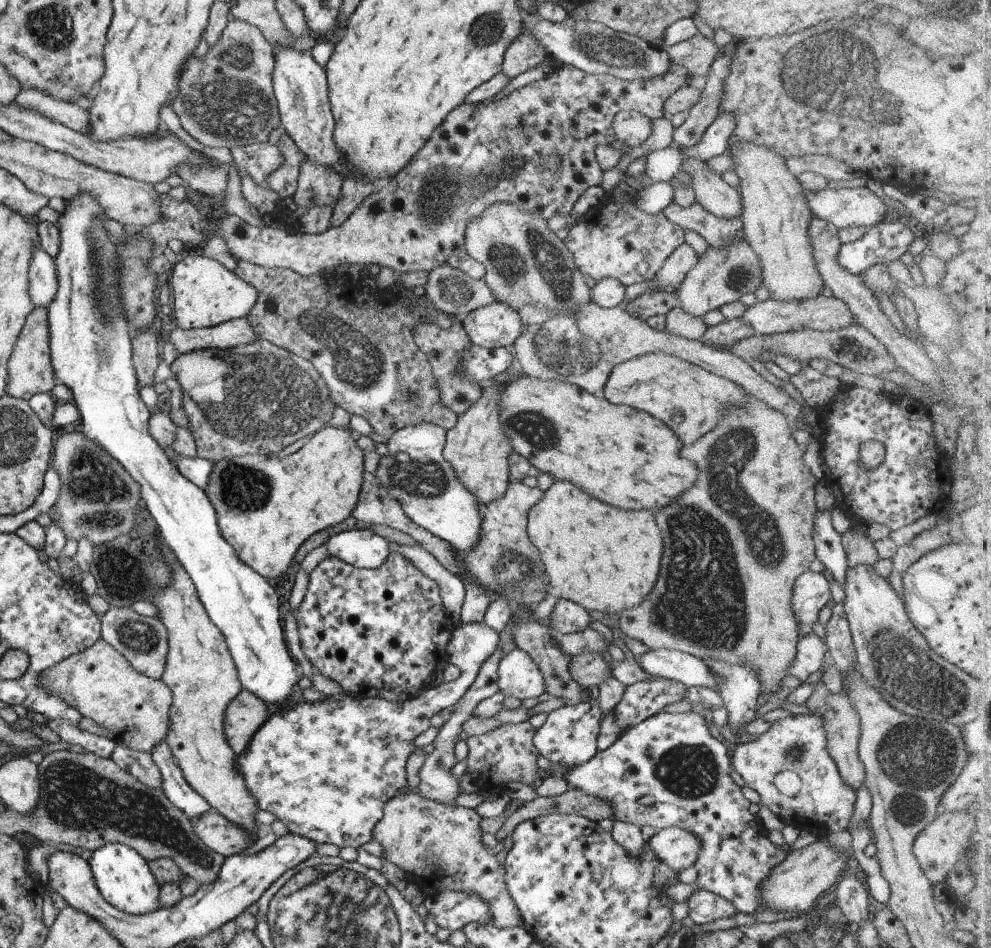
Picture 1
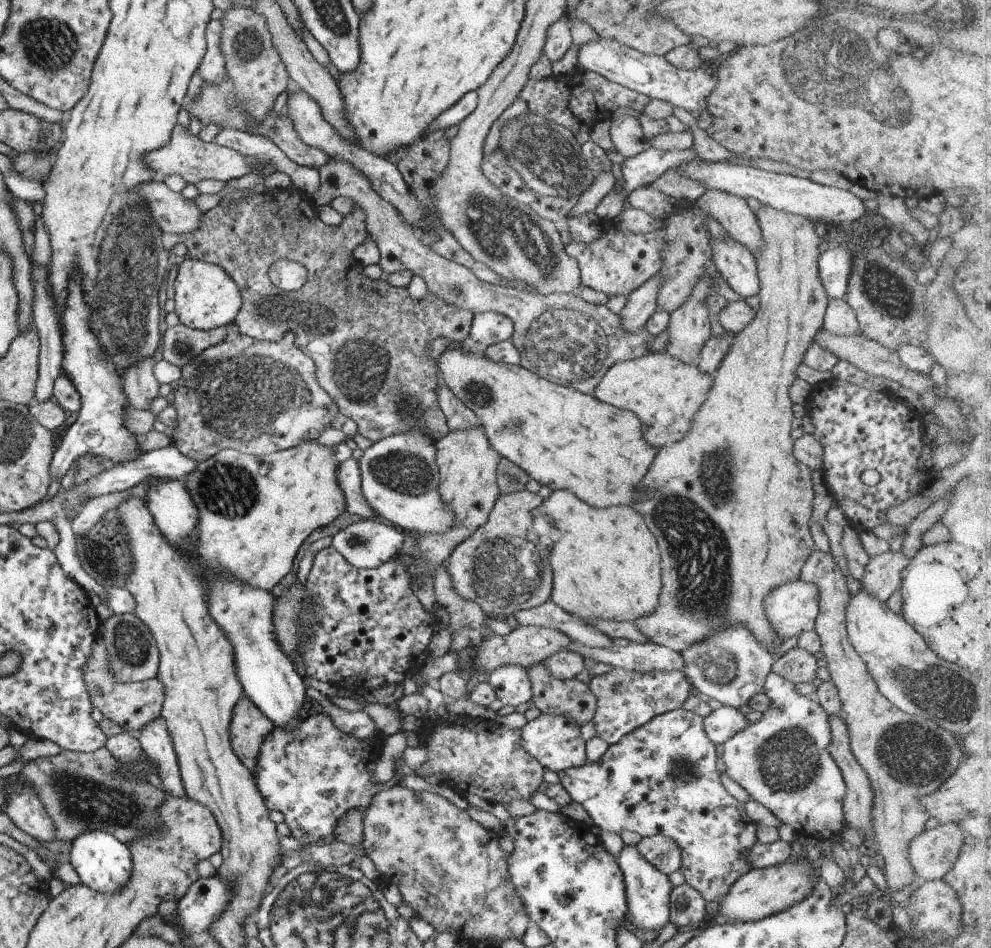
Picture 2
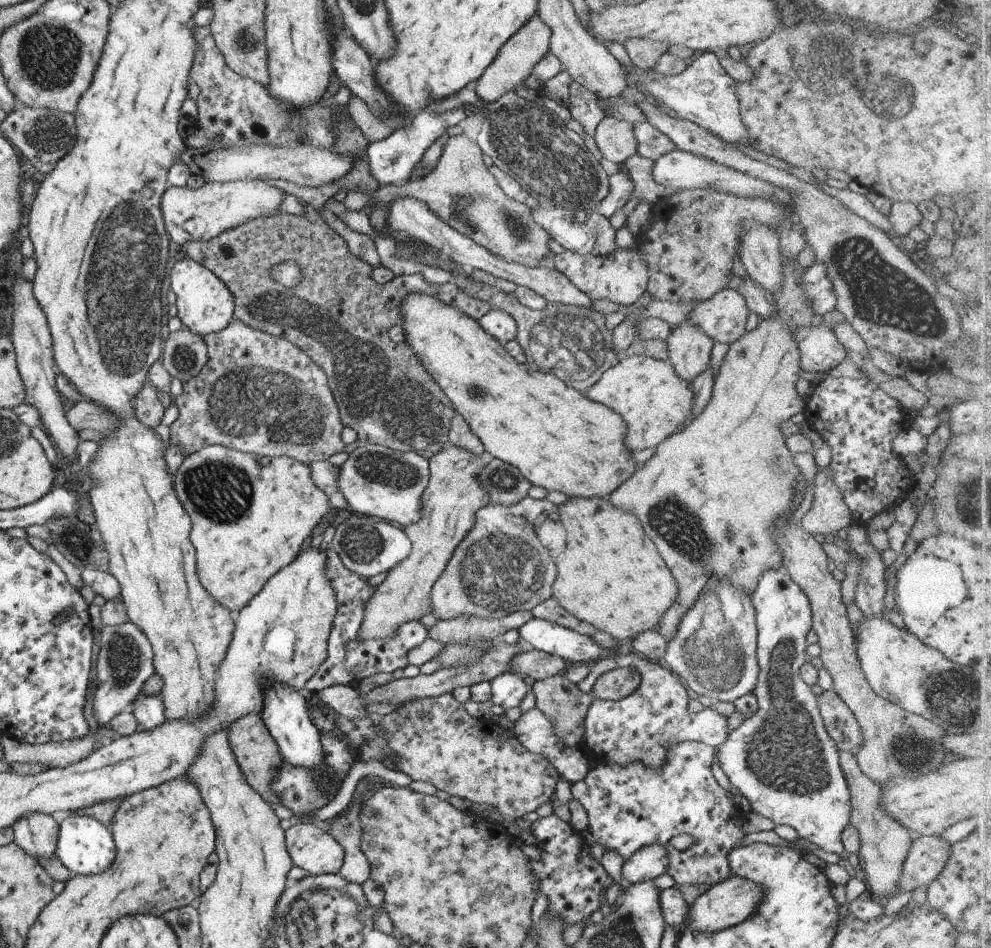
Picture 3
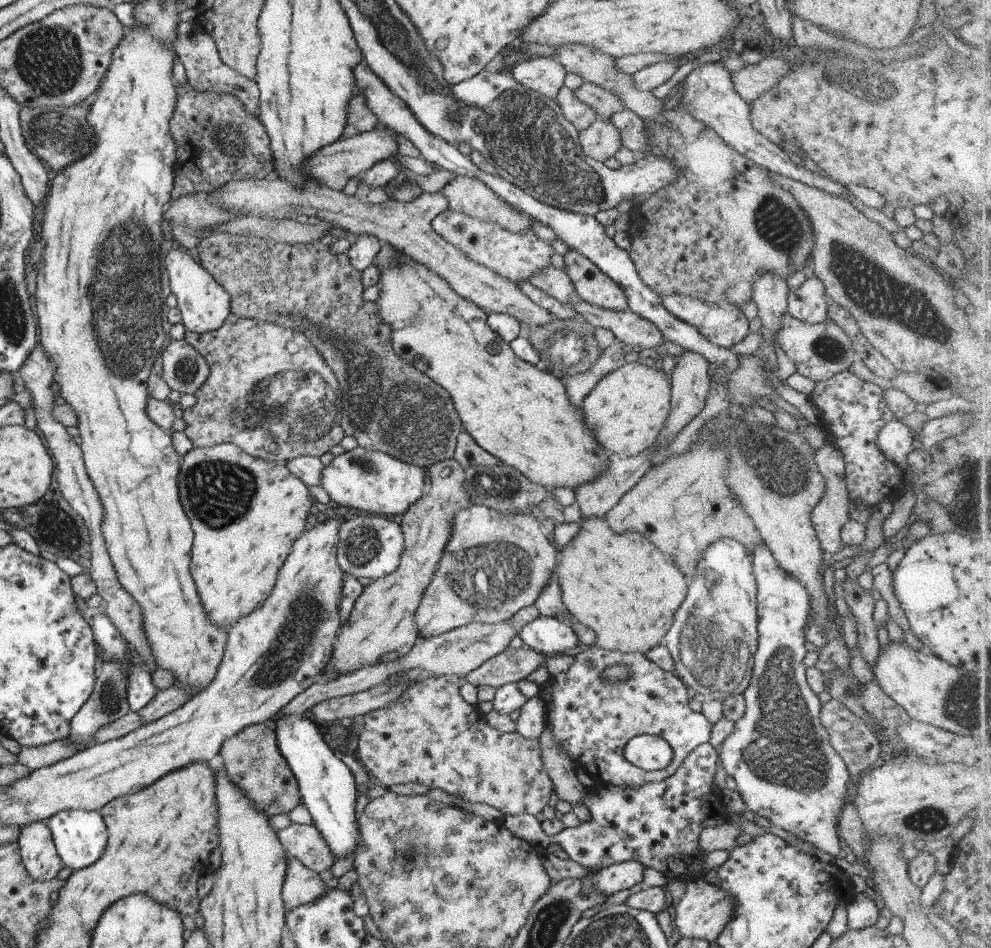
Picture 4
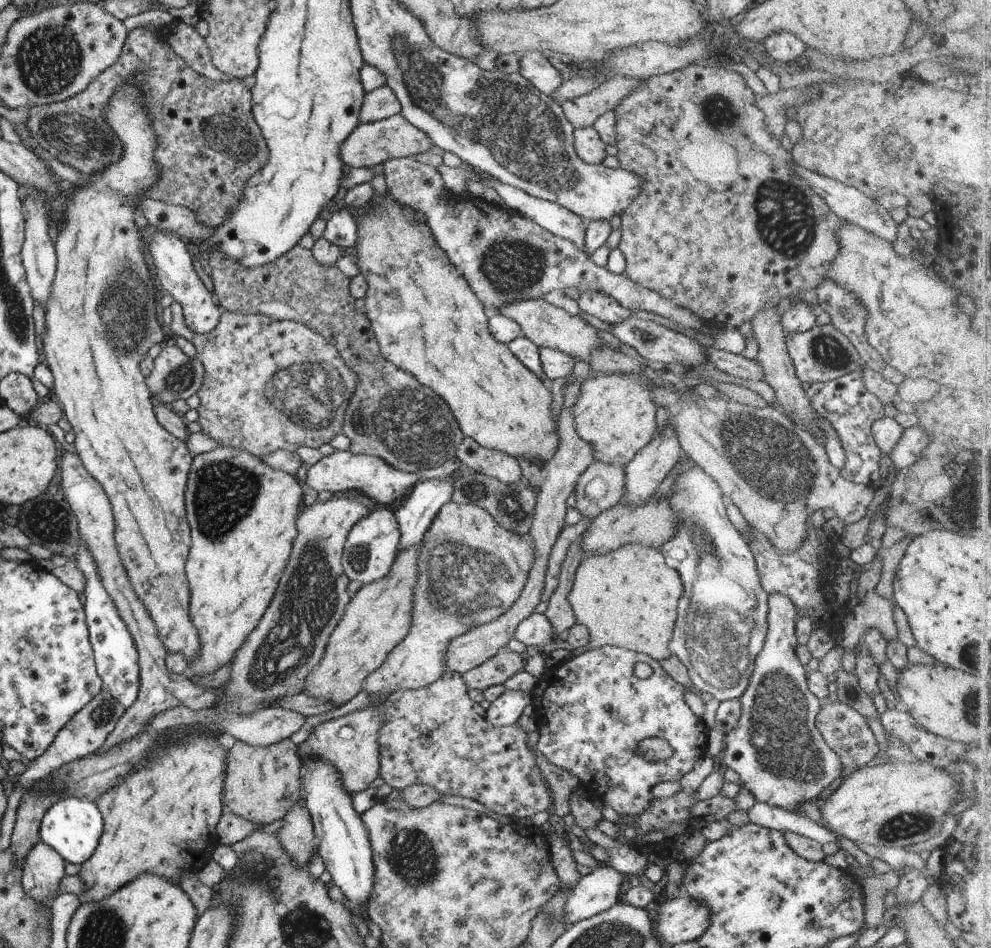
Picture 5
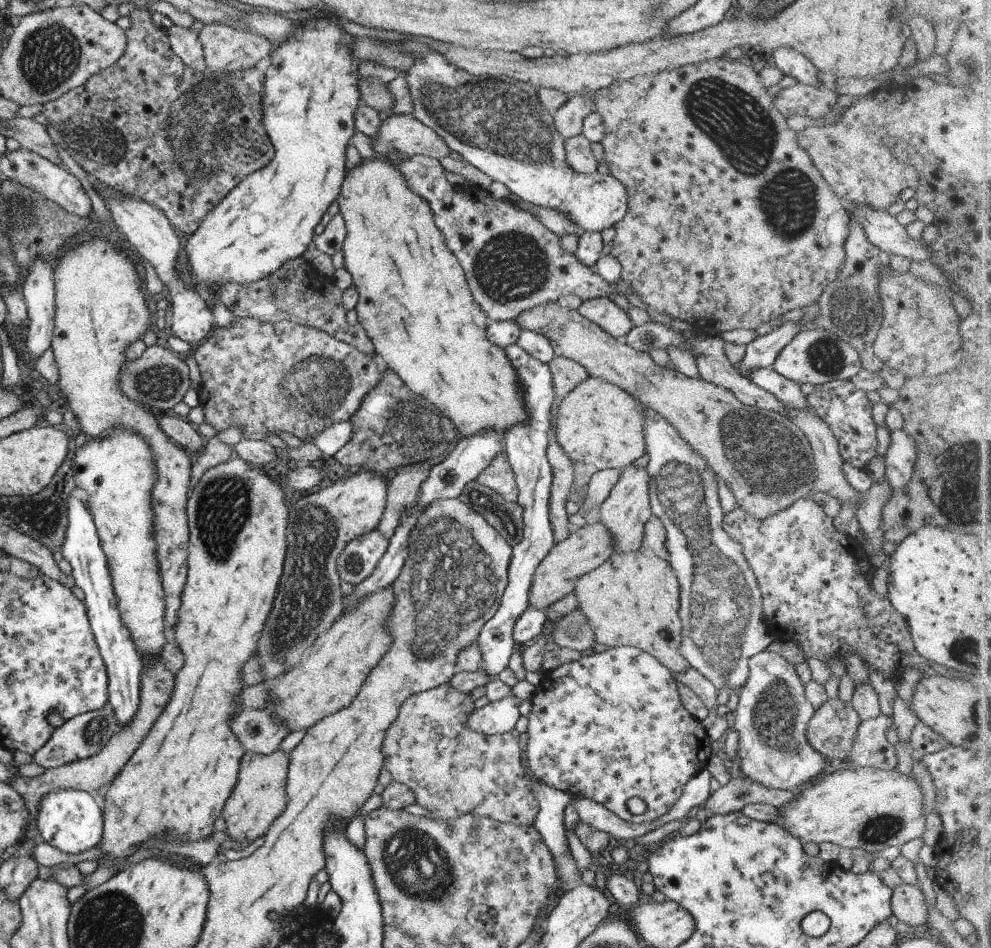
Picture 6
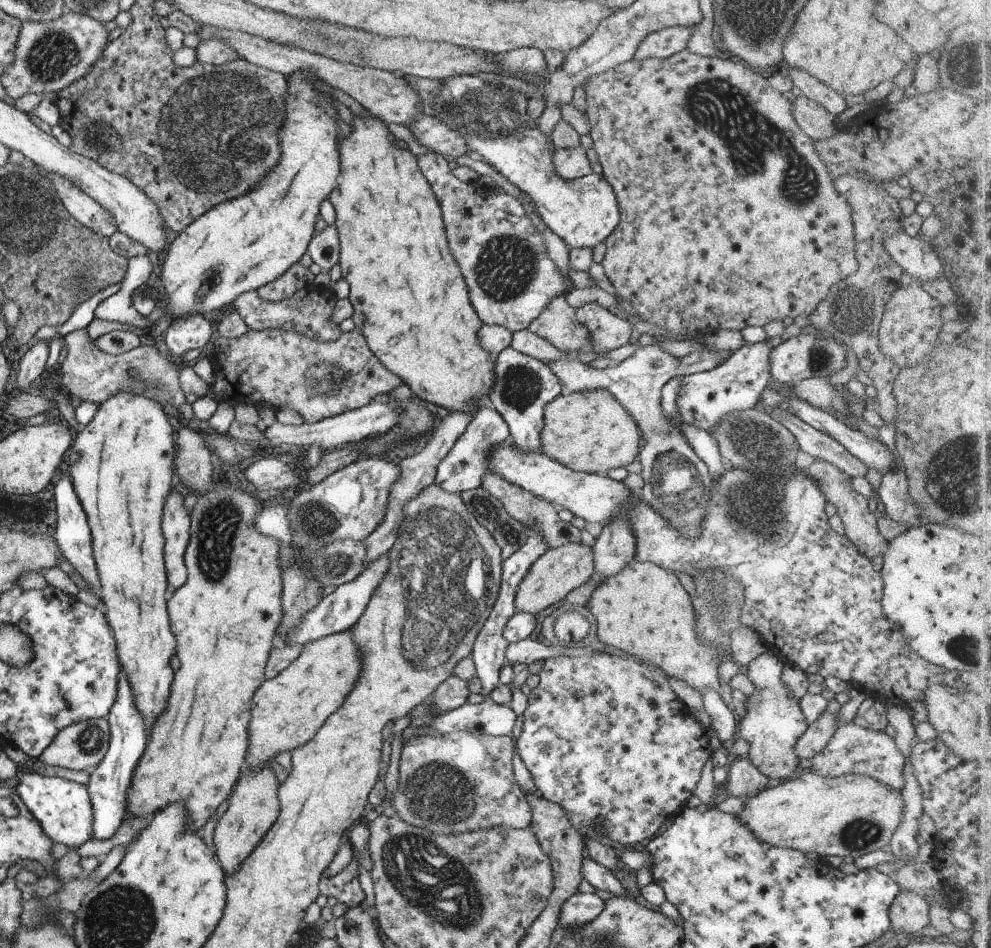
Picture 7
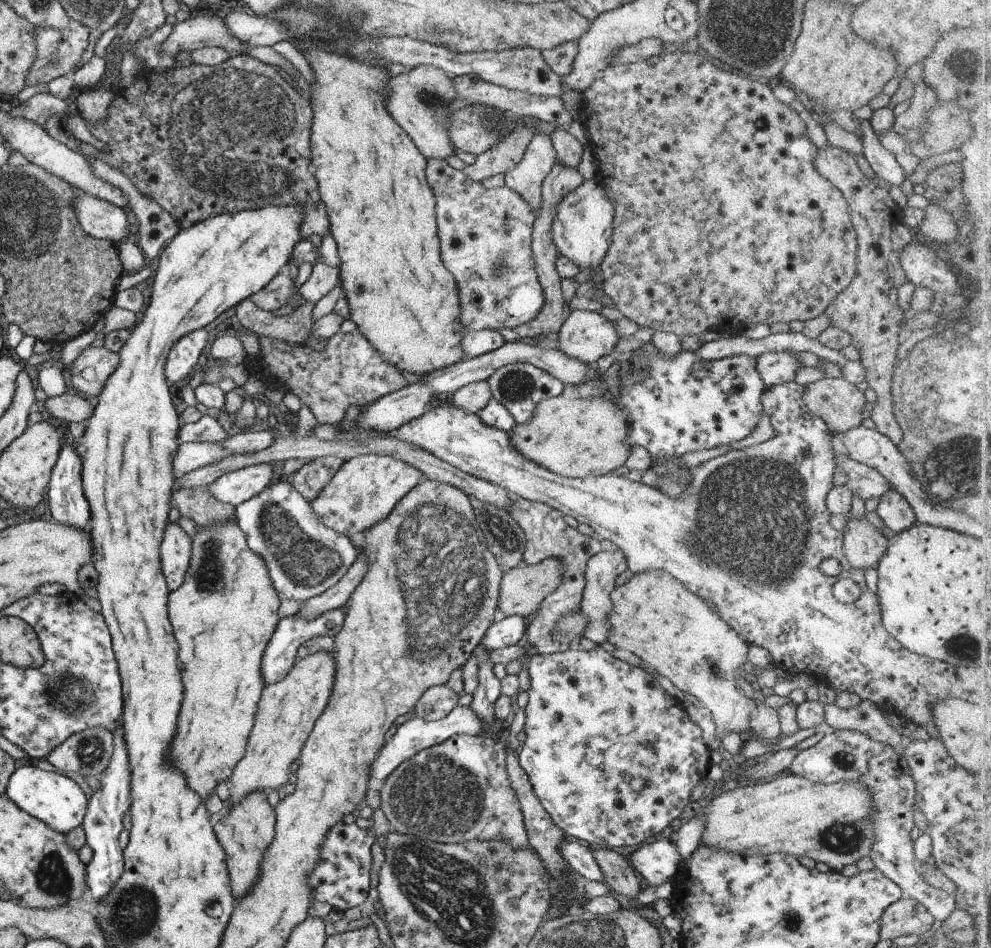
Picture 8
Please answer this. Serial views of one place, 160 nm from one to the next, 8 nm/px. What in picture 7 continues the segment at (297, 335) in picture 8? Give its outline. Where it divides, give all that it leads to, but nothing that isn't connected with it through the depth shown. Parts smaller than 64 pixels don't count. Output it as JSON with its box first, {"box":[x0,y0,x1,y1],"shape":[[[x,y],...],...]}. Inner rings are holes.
{"box":[231,285,341,342],"shape":[[[308,285],[305,289],[293,294],[291,298],[285,298],[285,300],[275,303],[261,300],[256,291],[245,292],[239,294],[231,306],[249,330],[293,330],[293,332],[305,336],[306,339],[315,340],[315,342],[331,342],[341,336],[339,326],[329,322],[335,302],[336,299],[331,294],[331,289]]]}

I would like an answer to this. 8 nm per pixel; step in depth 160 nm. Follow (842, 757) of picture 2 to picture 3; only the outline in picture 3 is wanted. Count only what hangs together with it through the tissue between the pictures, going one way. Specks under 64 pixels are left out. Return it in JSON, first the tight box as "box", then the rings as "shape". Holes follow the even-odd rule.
{"box":[838,749,913,898],"shape":[[[839,749],[838,763],[850,792],[848,822],[855,828],[859,837],[860,847],[857,854],[864,872],[864,881],[870,886],[876,898],[893,890],[900,892],[898,888],[900,870],[913,835],[900,822],[895,822],[882,808],[881,788],[861,772],[851,752]]]}

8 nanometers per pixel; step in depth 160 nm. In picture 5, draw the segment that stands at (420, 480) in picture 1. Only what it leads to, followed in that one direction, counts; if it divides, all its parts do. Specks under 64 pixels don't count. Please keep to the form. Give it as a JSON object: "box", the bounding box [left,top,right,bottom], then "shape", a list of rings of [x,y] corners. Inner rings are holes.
{"box":[303,450,418,506],"shape":[[[347,450],[333,452],[307,467],[303,487],[309,496],[321,492],[321,490],[329,490],[335,494],[345,492],[345,490],[357,490],[379,506],[389,506],[391,502],[399,500],[404,494],[407,496],[407,490],[410,490],[417,479],[418,474],[394,469],[379,457],[353,454]]]}

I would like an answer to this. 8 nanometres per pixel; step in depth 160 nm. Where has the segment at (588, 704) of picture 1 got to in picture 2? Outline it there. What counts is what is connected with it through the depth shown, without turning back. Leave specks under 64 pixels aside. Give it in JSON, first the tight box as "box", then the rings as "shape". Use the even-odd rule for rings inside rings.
{"box":[519,712,586,772],"shape":[[[541,712],[537,718],[526,722],[521,728],[519,742],[544,769],[559,772],[581,766],[586,762],[586,742],[579,735],[580,727],[574,720],[565,715]]]}

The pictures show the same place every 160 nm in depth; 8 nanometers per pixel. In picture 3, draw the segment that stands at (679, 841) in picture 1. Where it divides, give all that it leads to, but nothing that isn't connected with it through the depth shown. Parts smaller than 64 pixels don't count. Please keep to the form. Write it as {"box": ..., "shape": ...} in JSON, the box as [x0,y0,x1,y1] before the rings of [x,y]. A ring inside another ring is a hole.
{"box":[620,843,668,884],"shape":[[[651,843],[638,848],[623,861],[620,876],[624,884],[652,880],[664,875],[668,867],[668,852],[663,845]]]}

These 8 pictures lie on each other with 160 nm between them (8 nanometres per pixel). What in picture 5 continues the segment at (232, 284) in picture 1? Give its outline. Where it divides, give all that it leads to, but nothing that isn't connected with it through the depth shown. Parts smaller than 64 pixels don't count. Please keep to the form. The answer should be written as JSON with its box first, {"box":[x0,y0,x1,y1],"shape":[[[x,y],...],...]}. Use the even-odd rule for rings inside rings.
{"box":[147,230,222,334],"shape":[[[157,230],[152,237],[147,239],[160,292],[169,293],[173,300],[179,303],[183,320],[189,330],[195,334],[205,334],[205,332],[213,330],[222,313],[222,308],[211,300],[212,292],[207,291],[203,282],[197,277],[191,266],[191,253],[187,251],[185,241],[173,233]]]}

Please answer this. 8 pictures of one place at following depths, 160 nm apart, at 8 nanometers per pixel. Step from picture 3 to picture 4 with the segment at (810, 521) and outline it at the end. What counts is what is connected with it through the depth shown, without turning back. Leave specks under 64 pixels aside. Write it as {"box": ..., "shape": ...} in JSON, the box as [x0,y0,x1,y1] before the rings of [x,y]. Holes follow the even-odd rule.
{"box":[810,442,851,556],"shape":[[[826,442],[817,450],[813,458],[819,474],[823,477],[824,489],[820,499],[816,501],[816,505],[811,509],[810,521],[817,540],[820,542],[820,548],[826,556],[830,556],[843,546],[840,539],[840,530],[850,518],[851,506],[844,481],[844,460],[839,449]]]}

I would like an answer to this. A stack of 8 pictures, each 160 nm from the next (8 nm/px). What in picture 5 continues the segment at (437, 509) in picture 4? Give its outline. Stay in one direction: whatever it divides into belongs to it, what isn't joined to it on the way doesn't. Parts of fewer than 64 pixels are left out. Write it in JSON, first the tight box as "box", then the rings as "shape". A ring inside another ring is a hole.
{"box":[302,541,421,706],"shape":[[[419,541],[401,549],[382,579],[361,585],[350,597],[329,635],[321,660],[307,674],[302,690],[309,696],[329,699],[334,706],[345,704],[363,688],[364,678],[407,636],[412,621],[412,594],[418,577],[421,545]]]}

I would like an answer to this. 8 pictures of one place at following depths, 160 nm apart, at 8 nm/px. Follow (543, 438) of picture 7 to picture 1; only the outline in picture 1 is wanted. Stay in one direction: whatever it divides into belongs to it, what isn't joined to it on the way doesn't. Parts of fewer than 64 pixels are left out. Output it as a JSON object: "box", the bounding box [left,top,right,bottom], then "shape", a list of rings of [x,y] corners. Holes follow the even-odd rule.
{"box":[600,351,746,444],"shape":[[[657,351],[616,364],[600,395],[611,404],[627,405],[658,418],[677,434],[677,438],[681,438],[681,444],[691,444],[718,423],[726,407],[741,407],[746,402],[744,392],[742,387],[726,378],[681,360],[678,356]]]}

